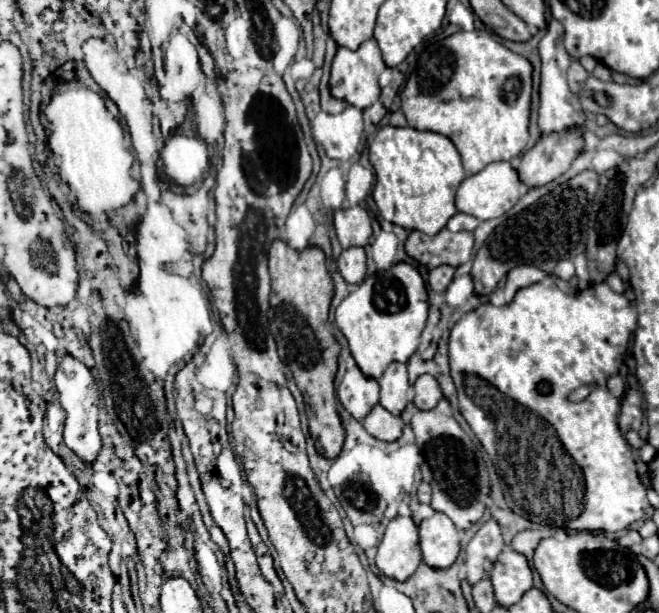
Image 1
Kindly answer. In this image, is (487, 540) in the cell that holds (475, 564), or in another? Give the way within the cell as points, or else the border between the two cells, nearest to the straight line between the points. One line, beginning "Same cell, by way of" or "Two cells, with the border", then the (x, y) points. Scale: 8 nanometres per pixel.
Same cell, by way of (477, 542)

